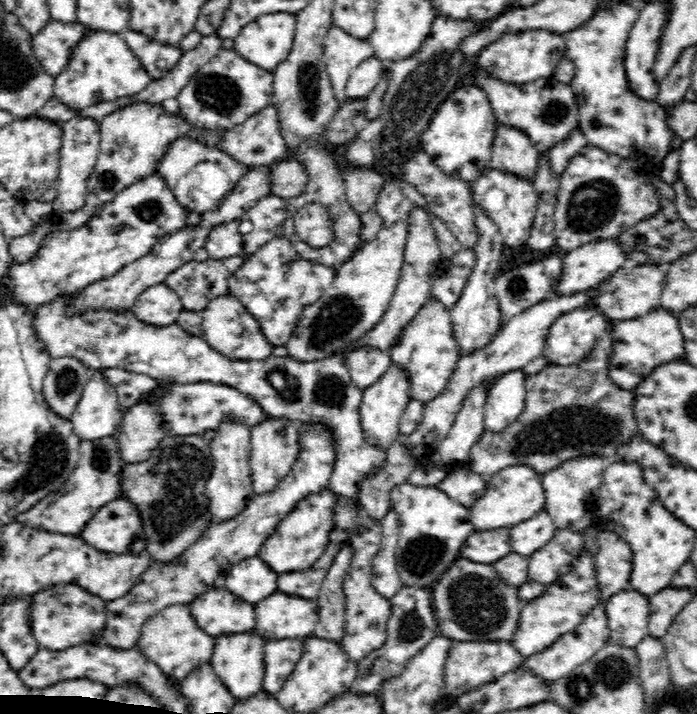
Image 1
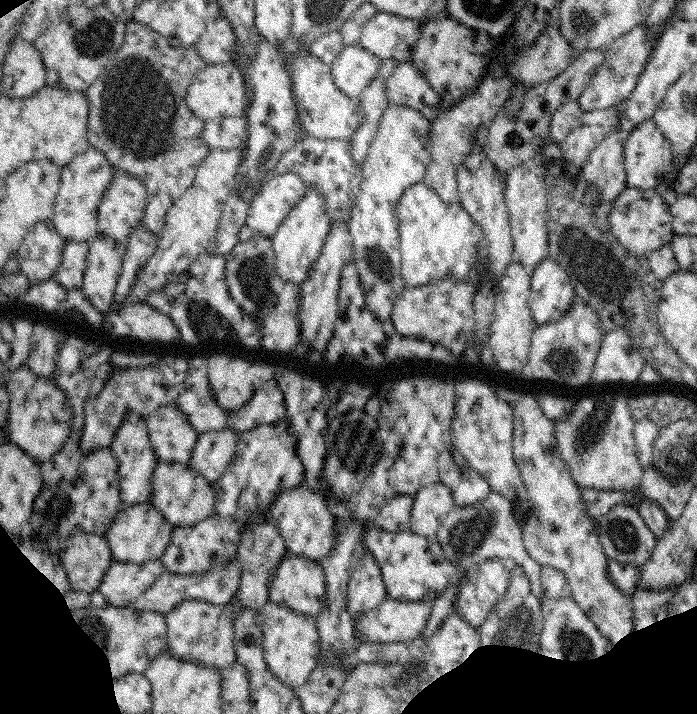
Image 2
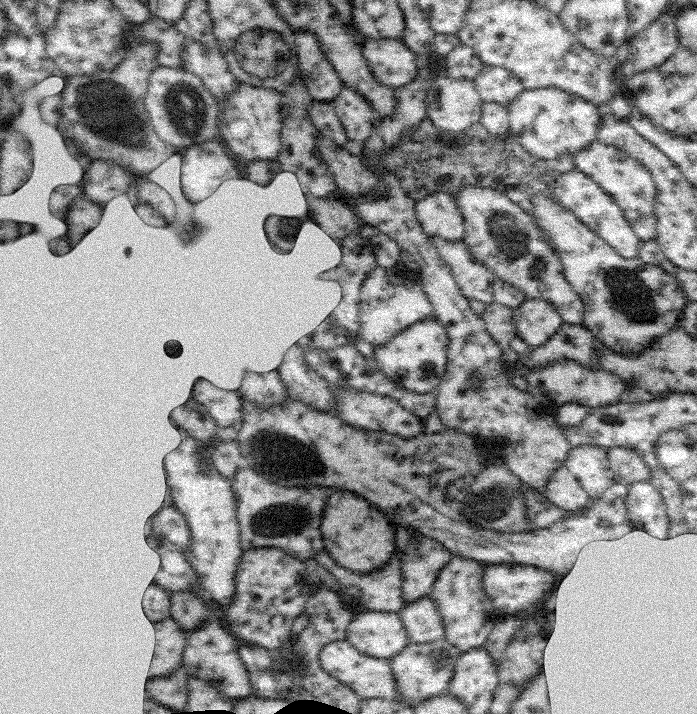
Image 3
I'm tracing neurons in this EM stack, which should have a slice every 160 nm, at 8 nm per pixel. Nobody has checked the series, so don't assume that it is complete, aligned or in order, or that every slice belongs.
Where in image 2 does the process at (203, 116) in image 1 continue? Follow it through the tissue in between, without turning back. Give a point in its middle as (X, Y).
(641, 221)

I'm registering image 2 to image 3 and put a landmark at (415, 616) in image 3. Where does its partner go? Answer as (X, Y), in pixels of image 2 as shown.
(207, 447)

